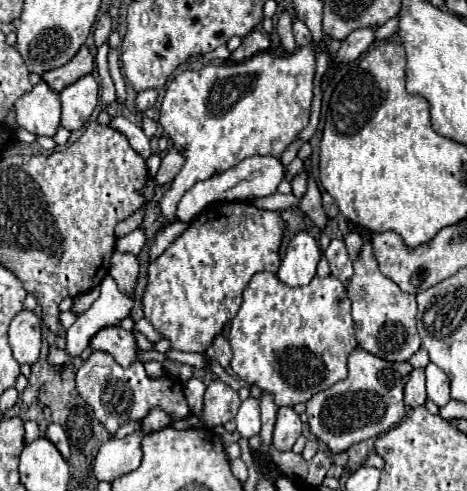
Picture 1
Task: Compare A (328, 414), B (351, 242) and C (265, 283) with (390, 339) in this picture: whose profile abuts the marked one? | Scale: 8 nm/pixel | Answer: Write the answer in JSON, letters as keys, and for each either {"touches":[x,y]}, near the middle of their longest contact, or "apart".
{"A":{"touches":[379,357]},"B":{"touches":[359,251]},"C":{"touches":[351,315]}}

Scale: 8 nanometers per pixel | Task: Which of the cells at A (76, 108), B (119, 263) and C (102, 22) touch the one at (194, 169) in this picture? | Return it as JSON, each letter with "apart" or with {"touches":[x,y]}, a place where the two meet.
{"A":"apart","B":"apart","C":"apart"}

